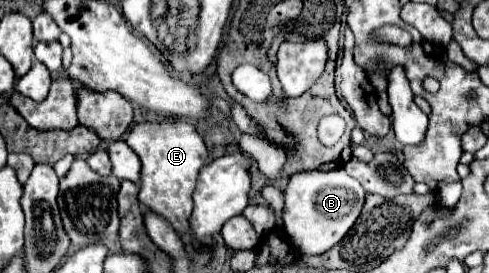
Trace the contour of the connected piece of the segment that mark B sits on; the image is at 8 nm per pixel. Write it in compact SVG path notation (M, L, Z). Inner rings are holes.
M343 169L301 171L289 179L283 195L285 235L303 255L317 255L333 247L357 221L361 207L365 203L365 191L361 183L349 177Z

